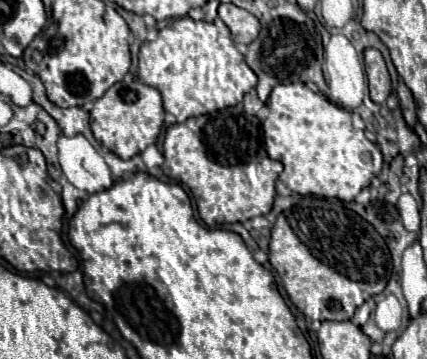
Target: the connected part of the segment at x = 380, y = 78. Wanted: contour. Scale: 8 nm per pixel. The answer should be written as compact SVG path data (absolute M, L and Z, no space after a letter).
M366 49L364 63L366 63L368 85L370 85L370 97L374 103L384 103L392 87L390 87L390 77L382 53L378 49Z

